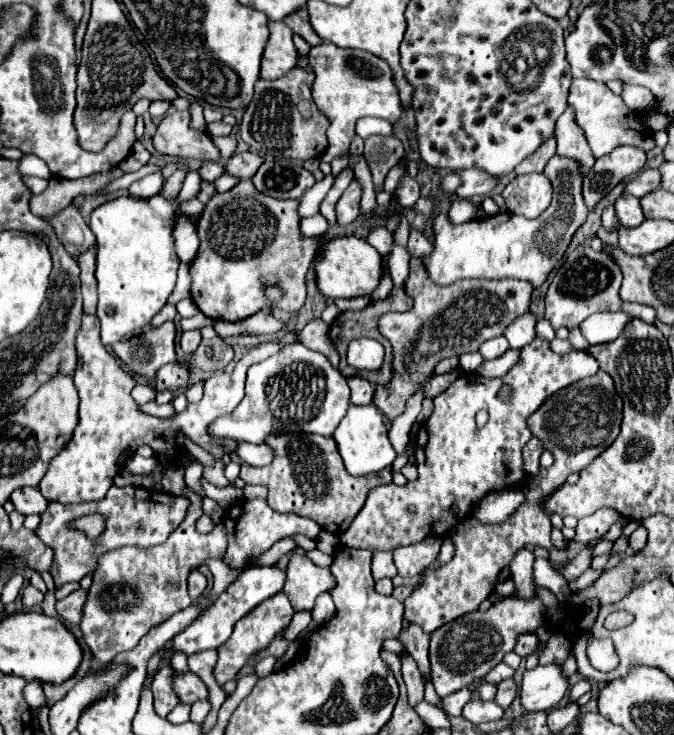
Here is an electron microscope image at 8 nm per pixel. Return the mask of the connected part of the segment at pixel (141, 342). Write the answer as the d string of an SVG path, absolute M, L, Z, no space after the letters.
M168 321L160 327L144 329L140 335L130 339L118 341L112 345L112 349L132 375L142 377L146 383L154 383L158 369L176 361L174 337L176 327L172 321Z

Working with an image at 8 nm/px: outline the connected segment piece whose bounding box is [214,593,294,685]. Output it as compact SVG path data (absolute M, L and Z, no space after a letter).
M276 593L272 599L266 599L254 611L244 615L244 619L240 619L240 623L236 623L236 631L232 633L232 639L228 639L228 643L224 643L224 647L218 649L218 665L214 669L214 677L216 677L218 685L232 681L238 675L238 671L246 665L246 661L252 653L266 649L270 645L270 641L276 637L276 633L280 633L288 627L292 613L294 611L288 603L288 597L284 593Z

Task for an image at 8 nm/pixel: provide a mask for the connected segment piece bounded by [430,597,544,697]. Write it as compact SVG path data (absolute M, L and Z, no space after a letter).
M534 597L528 603L522 603L518 599L504 599L500 603L494 603L484 613L472 611L438 627L430 633L430 671L436 693L442 697L484 677L504 659L506 653L514 651L520 635L536 633L542 623L544 607L540 599Z

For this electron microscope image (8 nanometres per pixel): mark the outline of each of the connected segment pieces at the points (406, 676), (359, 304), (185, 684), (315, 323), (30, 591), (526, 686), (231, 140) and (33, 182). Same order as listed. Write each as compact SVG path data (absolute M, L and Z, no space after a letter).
M405 654L401 657L401 671L404 682L407 687L408 702L412 707L415 707L424 699L424 682L419 668L414 659Z
M362 295L362 297L352 297L352 299L336 299L334 301L336 307L340 311L360 311L370 303L370 295Z
M172 669L172 687L174 687L174 693L178 695L180 703L190 703L192 705L194 701L208 697L206 685L192 671L182 673L182 671Z
M312 319L300 331L300 339L302 339L302 345L304 347L322 353L334 367L338 368L340 356L328 335L328 331L329 326L322 319Z
M26 585L26 587L22 589L22 603L24 603L26 607L40 605L42 601L44 601L44 593L42 593L42 591L38 591L36 587L32 587L32 585Z
M538 665L532 671L524 673L520 703L528 713L548 711L558 705L558 701L568 691L568 679L562 677L558 665Z
M226 135L226 137L214 137L216 147L220 149L222 159L230 159L230 155L236 151L236 137L234 135Z
M23 176L24 184L32 189L34 194L39 194L46 189L49 181L46 179L34 177L34 176Z

